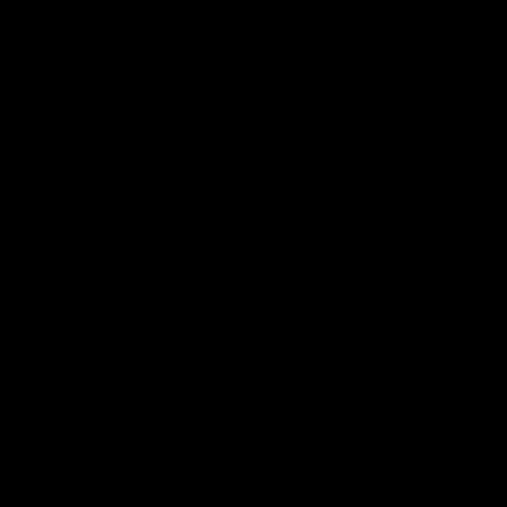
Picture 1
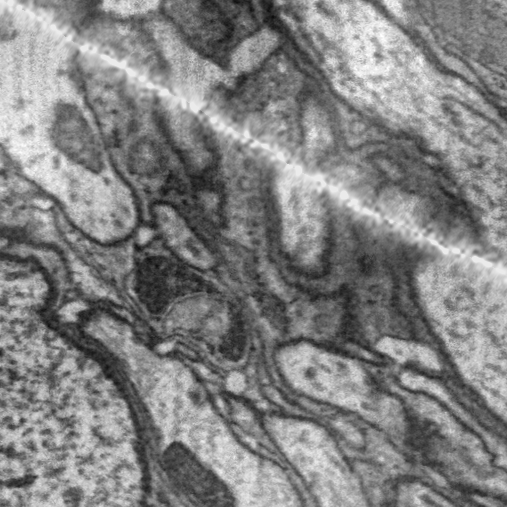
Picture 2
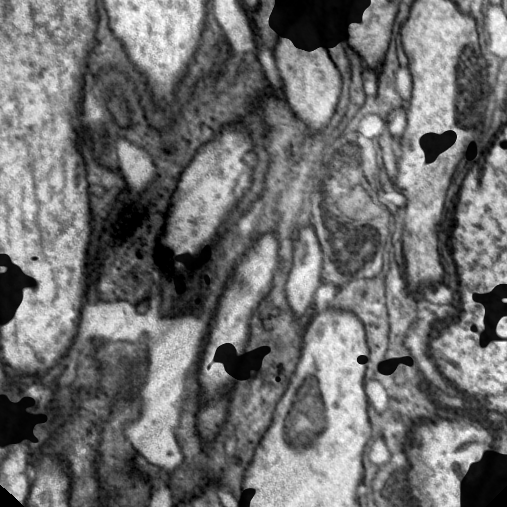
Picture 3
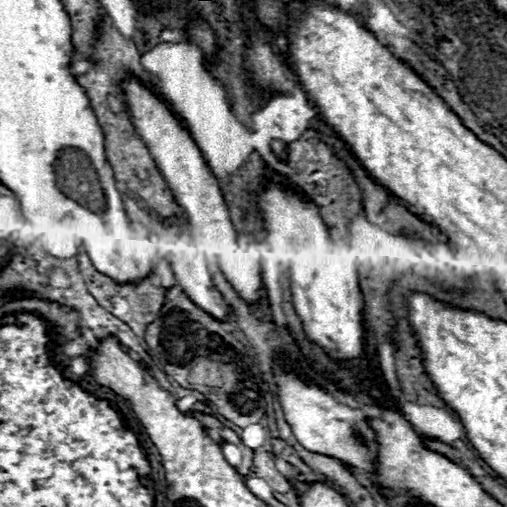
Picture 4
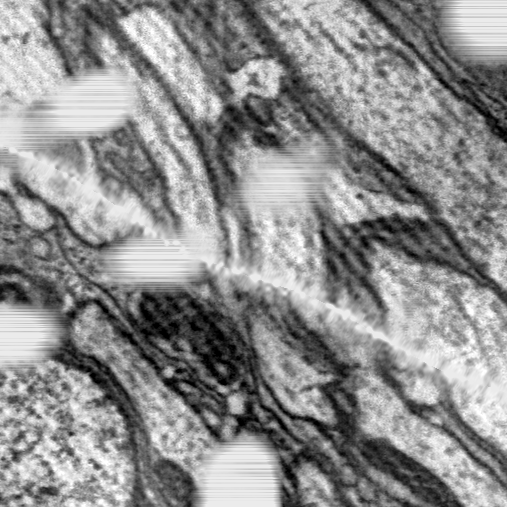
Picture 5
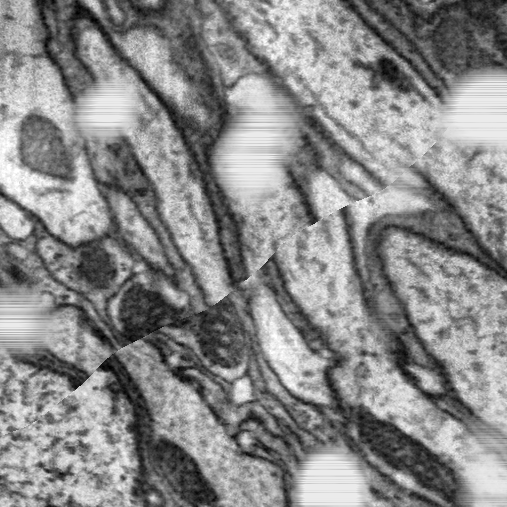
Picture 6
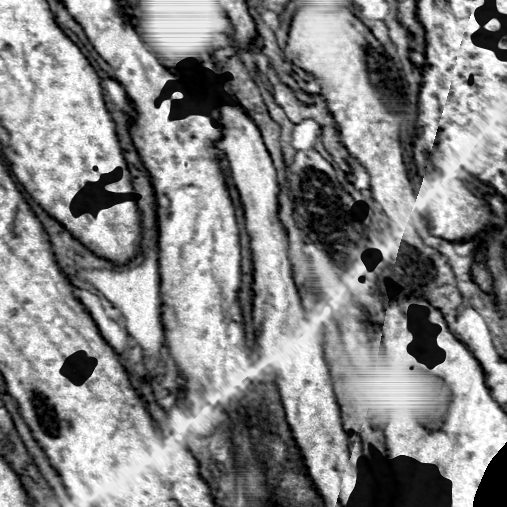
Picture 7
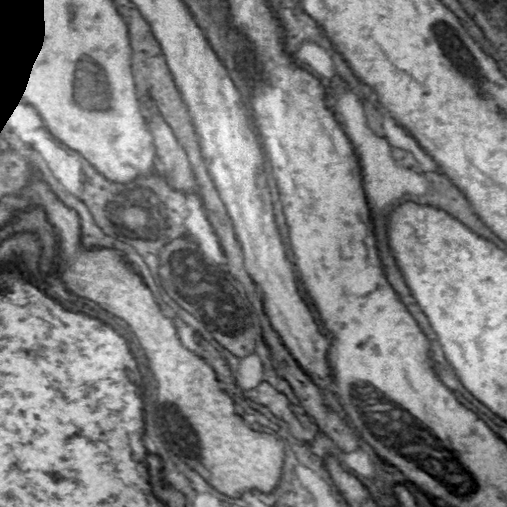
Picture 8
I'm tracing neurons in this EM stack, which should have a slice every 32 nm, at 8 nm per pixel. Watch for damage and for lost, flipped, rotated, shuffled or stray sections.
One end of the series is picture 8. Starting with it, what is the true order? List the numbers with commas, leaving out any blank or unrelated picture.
8, 7, 6, 5, 4, 3, 2

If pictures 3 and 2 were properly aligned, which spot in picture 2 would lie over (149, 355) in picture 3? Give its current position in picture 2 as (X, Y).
(203, 52)

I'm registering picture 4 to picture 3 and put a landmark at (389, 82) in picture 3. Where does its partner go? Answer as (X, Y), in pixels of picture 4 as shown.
(270, 481)

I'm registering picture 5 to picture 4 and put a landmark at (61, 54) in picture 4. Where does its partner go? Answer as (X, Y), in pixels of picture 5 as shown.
(36, 15)

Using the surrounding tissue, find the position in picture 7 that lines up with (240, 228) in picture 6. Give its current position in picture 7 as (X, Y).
(232, 307)

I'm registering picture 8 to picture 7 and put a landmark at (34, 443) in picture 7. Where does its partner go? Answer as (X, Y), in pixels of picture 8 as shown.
(457, 14)

